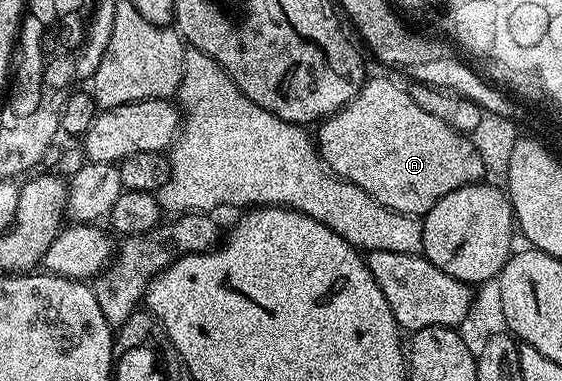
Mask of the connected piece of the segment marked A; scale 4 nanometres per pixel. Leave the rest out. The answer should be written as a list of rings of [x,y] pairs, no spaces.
[[[368,77],[359,93],[347,105],[342,106],[336,114],[324,118],[318,123],[317,145],[323,163],[347,182],[361,188],[373,200],[385,208],[395,210],[408,216],[422,216],[441,200],[462,186],[478,183],[485,167],[478,148],[468,135],[457,132],[437,120],[430,112],[425,112],[414,102],[410,89],[398,86],[391,78]]]

